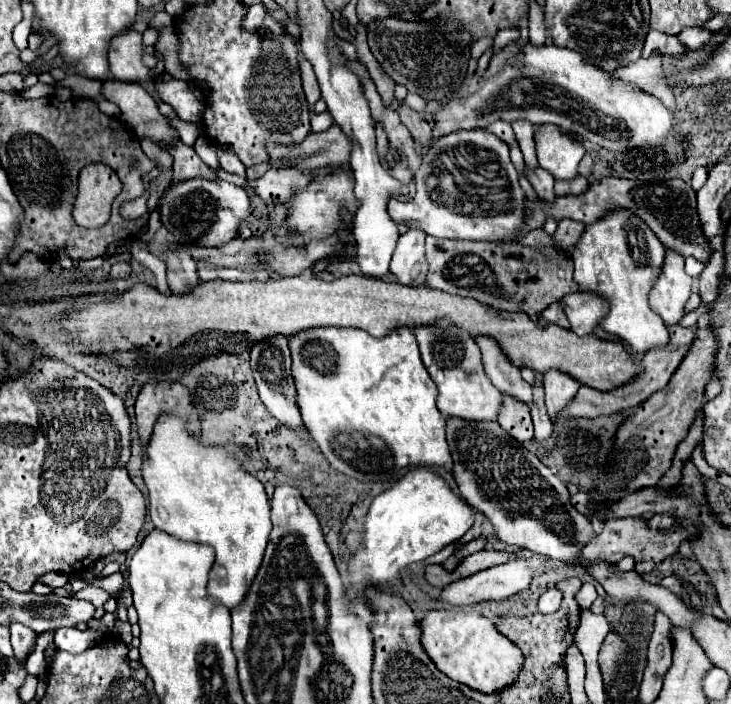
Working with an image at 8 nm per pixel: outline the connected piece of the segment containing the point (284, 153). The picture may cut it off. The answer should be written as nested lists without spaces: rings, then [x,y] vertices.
[[[331,125],[323,133],[309,133],[301,147],[273,147],[269,145],[271,163],[287,165],[293,163],[295,169],[311,173],[321,165],[347,165],[353,149],[353,141],[343,133],[341,127]]]

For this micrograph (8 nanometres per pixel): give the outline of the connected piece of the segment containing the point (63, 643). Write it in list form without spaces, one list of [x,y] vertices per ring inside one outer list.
[[[61,627],[55,631],[55,647],[67,653],[81,653],[89,649],[93,643],[99,643],[103,635],[95,629],[79,631],[75,627]]]

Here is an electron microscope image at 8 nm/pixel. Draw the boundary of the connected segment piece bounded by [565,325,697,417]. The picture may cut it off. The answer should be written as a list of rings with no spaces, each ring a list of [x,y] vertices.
[[[681,325],[677,327],[667,327],[669,329],[669,335],[671,335],[671,341],[669,341],[669,347],[661,349],[661,351],[649,351],[643,359],[641,359],[641,373],[637,377],[633,377],[631,381],[627,381],[625,385],[619,385],[611,391],[597,391],[597,389],[591,389],[591,387],[585,387],[581,385],[581,389],[577,391],[577,397],[573,399],[573,405],[569,405],[565,409],[565,415],[571,415],[571,417],[601,417],[601,415],[613,415],[613,413],[619,413],[623,409],[631,409],[631,407],[637,407],[639,403],[643,403],[645,399],[649,399],[651,393],[663,389],[671,375],[677,371],[677,367],[681,365],[681,361],[685,359],[689,347],[693,345],[695,337],[697,337],[697,329],[685,329]]]

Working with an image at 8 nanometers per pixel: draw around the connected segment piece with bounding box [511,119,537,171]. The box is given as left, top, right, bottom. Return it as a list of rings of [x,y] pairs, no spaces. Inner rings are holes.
[[[517,119],[517,121],[511,121],[511,127],[515,131],[515,137],[519,141],[519,147],[523,151],[523,157],[525,157],[525,165],[527,169],[537,169],[537,157],[535,157],[535,141],[533,141],[533,135],[535,135],[535,125],[525,121],[525,119]]]

